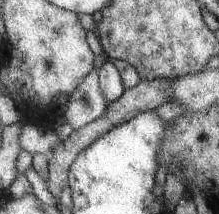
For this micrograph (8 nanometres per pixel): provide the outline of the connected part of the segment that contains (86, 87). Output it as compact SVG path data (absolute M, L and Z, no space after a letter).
M103 54L94 55L93 70L69 92L69 101L62 116L64 123L71 125L73 129L97 119L107 107L108 103L102 98L97 81L97 70L106 59Z

